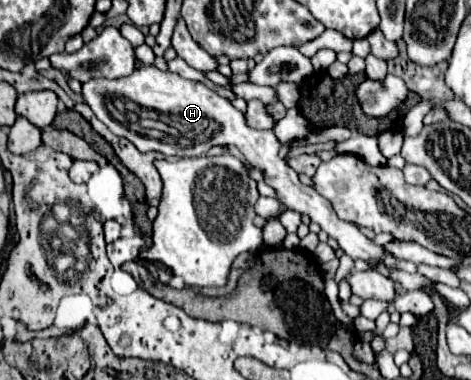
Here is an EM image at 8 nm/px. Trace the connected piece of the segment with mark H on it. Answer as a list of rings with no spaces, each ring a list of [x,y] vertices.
[[[145,65],[135,69],[131,75],[117,79],[89,79],[81,85],[85,103],[93,109],[97,119],[105,123],[115,135],[129,139],[141,153],[159,151],[173,157],[199,157],[205,155],[215,145],[235,145],[245,159],[259,171],[263,171],[265,183],[277,191],[277,199],[289,209],[307,213],[311,221],[333,237],[339,247],[351,259],[379,259],[387,269],[401,269],[415,273],[415,263],[393,257],[385,247],[375,245],[367,239],[357,225],[341,221],[325,197],[321,197],[313,187],[301,185],[297,173],[279,157],[281,143],[273,131],[257,131],[245,123],[245,117],[239,109],[233,107],[229,99],[219,97],[201,81],[187,81],[177,73],[161,71],[155,65]]]

